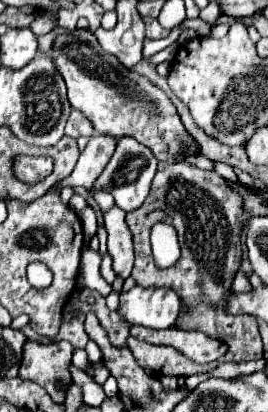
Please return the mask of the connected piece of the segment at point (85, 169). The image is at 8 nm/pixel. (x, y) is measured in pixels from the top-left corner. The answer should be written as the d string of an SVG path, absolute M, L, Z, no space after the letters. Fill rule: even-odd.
M92 136L84 152L80 154L80 160L74 172L66 180L62 180L62 188L64 186L84 186L86 190L92 190L94 182L98 180L98 176L110 162L114 148L116 148L114 138Z

